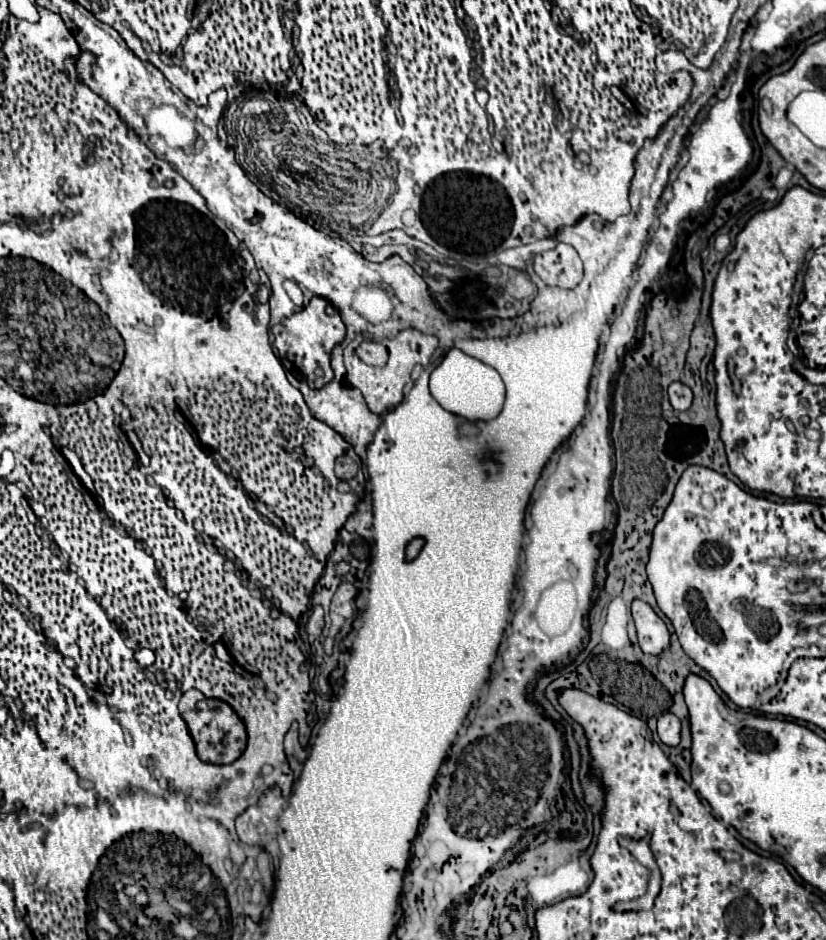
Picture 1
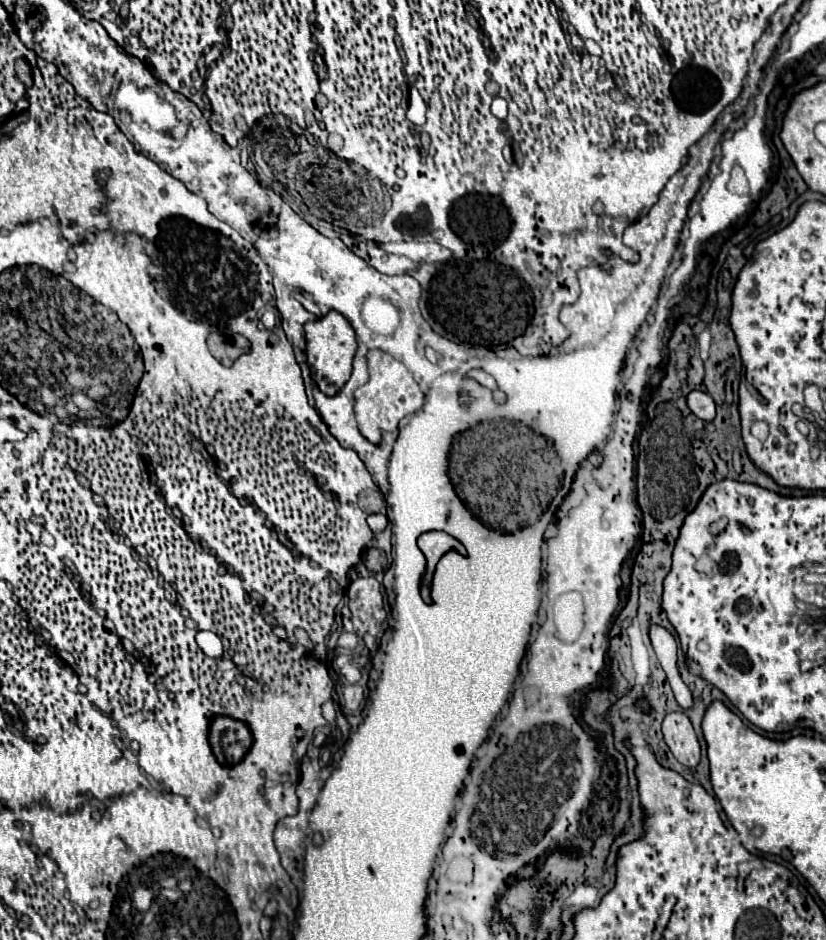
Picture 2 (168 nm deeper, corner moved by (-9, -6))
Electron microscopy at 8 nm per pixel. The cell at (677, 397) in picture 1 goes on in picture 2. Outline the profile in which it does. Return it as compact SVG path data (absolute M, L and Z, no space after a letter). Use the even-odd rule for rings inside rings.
M691 391L687 395L687 407L703 421L713 421L715 417L715 403L705 391Z

